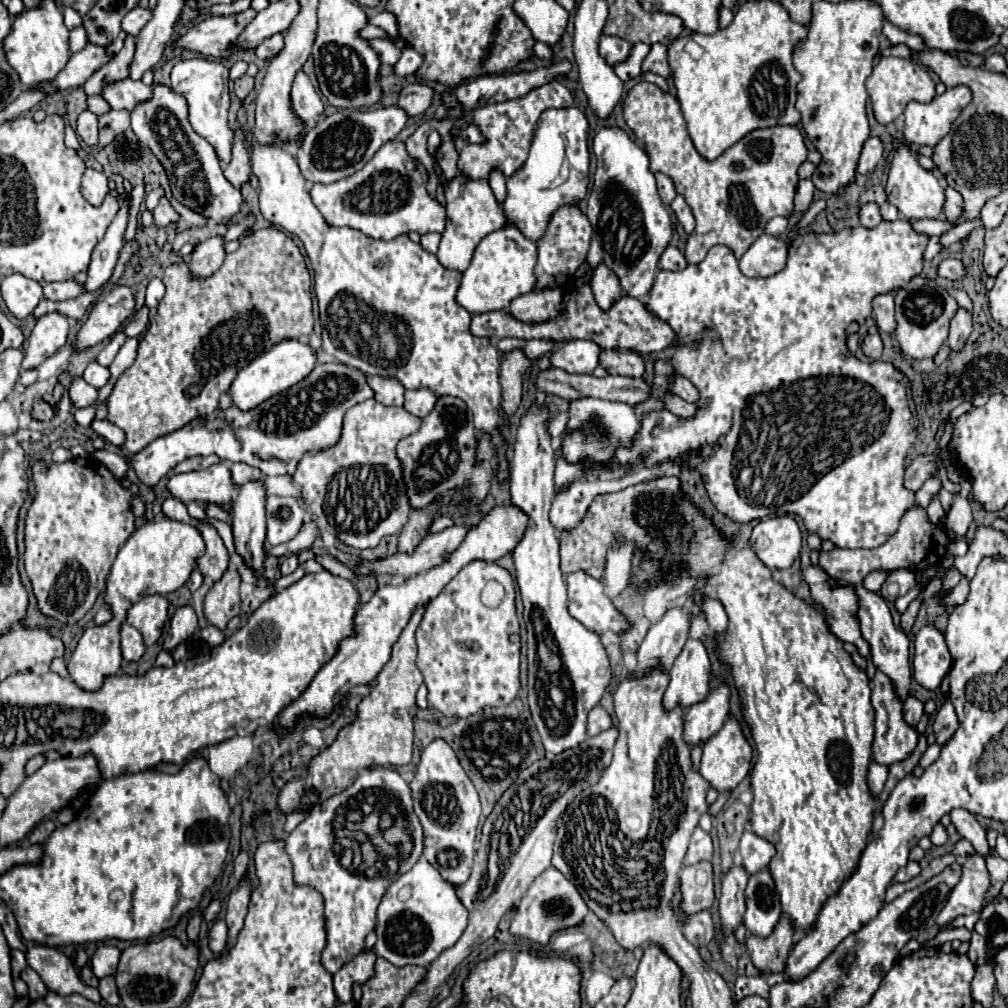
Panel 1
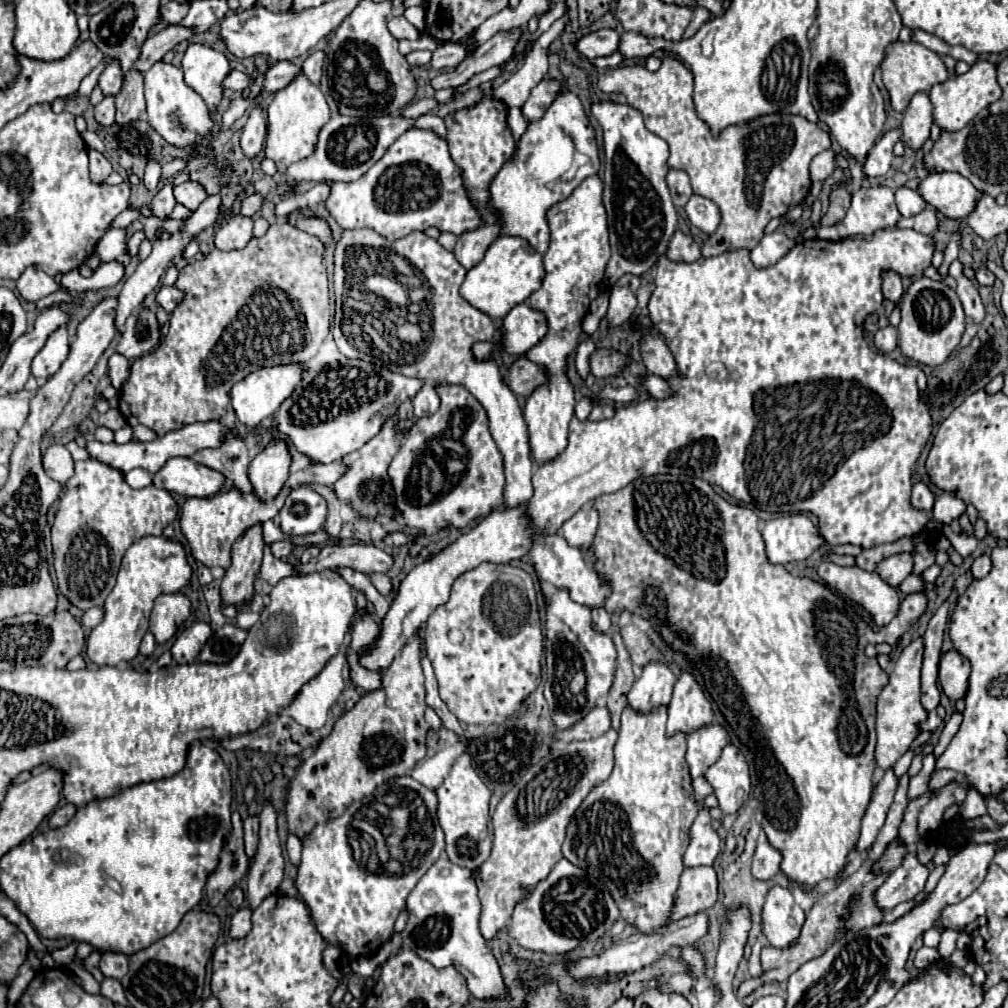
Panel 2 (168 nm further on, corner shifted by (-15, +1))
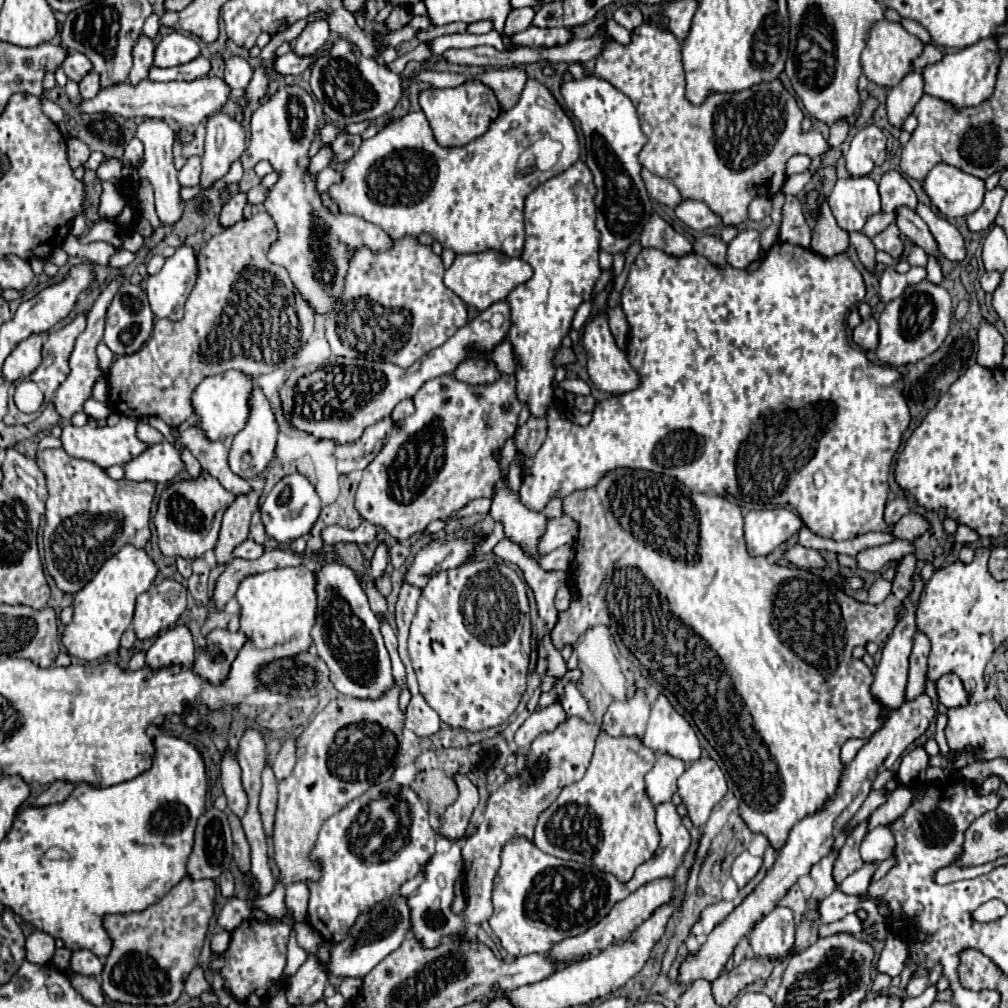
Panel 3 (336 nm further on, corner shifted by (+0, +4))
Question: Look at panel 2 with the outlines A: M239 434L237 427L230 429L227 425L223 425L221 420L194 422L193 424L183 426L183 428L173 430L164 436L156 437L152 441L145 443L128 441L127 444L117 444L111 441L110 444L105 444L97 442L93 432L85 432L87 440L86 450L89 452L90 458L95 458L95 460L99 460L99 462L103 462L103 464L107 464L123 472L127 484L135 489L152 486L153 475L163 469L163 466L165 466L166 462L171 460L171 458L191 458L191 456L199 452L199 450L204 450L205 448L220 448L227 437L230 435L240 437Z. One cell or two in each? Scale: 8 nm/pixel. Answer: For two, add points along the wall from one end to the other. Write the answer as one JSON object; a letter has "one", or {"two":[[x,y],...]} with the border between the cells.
{"A":{"two":[[124,475],[134,467],[142,467],[152,475]]}}

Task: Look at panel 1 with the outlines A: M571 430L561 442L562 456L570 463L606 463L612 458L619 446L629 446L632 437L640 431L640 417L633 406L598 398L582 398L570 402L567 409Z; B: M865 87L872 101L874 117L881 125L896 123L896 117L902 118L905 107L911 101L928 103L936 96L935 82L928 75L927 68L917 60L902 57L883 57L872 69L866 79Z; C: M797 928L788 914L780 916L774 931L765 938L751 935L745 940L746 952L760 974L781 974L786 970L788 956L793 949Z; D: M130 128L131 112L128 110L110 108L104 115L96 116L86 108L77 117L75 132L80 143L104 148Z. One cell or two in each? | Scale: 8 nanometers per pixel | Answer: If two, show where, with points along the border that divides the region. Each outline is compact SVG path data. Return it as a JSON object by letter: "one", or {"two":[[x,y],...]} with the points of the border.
{"A":"one","B":"one","C":"one","D":{"two":[[99,116],[98,130],[98,144]]}}

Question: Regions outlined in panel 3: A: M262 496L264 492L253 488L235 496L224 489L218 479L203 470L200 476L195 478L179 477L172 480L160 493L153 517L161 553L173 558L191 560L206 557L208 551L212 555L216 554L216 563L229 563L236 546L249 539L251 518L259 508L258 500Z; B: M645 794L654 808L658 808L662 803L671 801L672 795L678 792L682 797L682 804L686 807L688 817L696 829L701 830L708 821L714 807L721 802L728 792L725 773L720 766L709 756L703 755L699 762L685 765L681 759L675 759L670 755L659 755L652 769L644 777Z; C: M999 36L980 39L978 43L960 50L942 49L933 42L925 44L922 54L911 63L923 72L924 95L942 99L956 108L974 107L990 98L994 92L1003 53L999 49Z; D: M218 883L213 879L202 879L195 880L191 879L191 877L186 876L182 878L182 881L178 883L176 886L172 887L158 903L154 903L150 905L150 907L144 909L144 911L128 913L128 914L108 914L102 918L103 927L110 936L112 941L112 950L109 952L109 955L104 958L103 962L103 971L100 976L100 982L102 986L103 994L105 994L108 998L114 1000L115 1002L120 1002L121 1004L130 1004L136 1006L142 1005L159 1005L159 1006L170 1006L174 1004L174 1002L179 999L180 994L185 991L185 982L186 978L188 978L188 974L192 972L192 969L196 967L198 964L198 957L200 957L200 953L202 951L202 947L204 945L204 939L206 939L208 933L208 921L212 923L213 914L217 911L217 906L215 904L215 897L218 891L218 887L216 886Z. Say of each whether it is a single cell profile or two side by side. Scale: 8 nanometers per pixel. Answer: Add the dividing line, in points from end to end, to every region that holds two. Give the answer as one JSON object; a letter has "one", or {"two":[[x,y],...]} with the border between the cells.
{"A":{"two":[[235,496],[223,511],[218,535],[213,549],[210,551]]},"B":{"two":[[687,765],[676,781],[677,791]]},"C":{"two":[[944,51],[936,62],[928,64],[923,71]]},"D":"one"}

